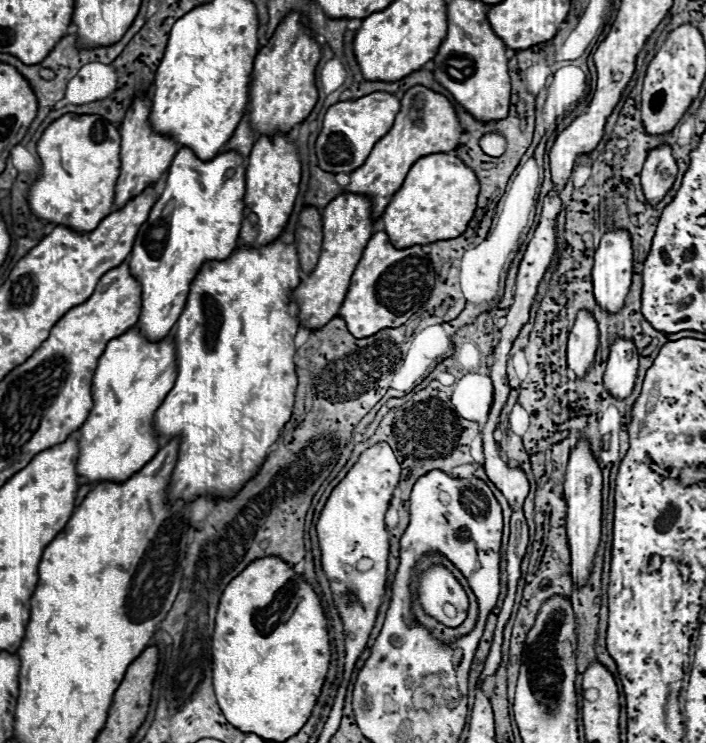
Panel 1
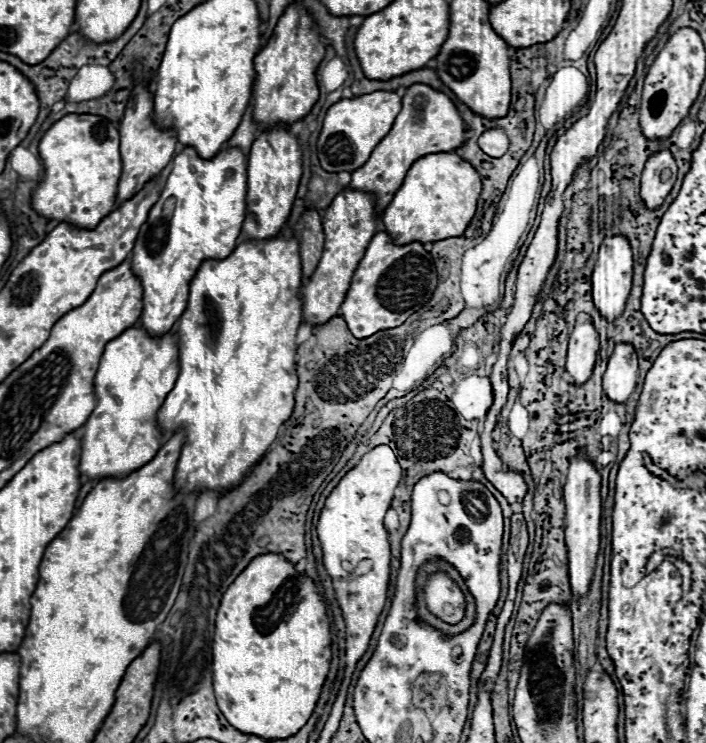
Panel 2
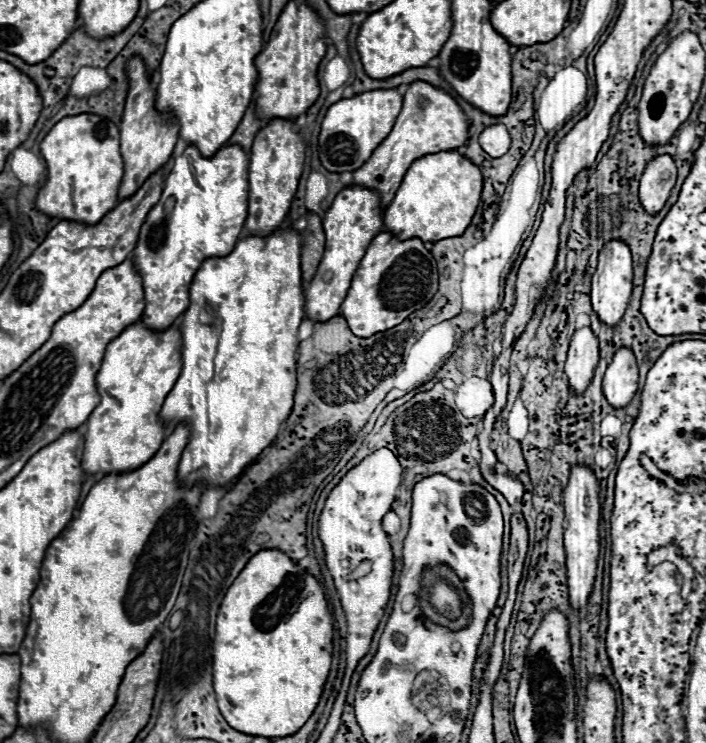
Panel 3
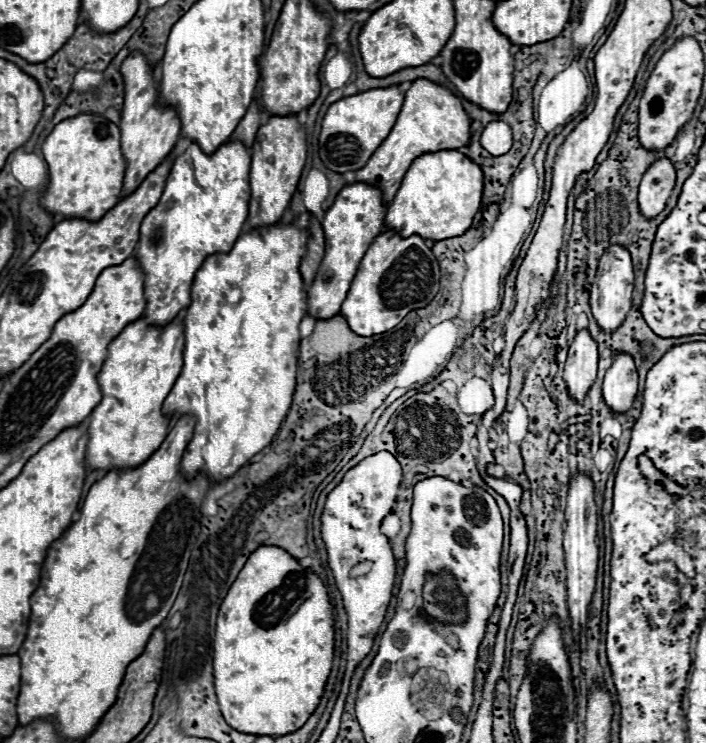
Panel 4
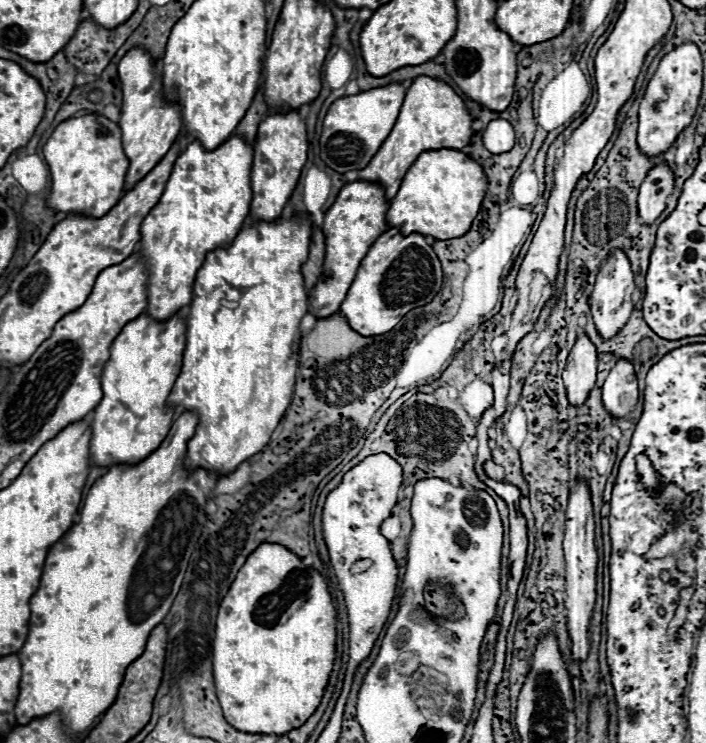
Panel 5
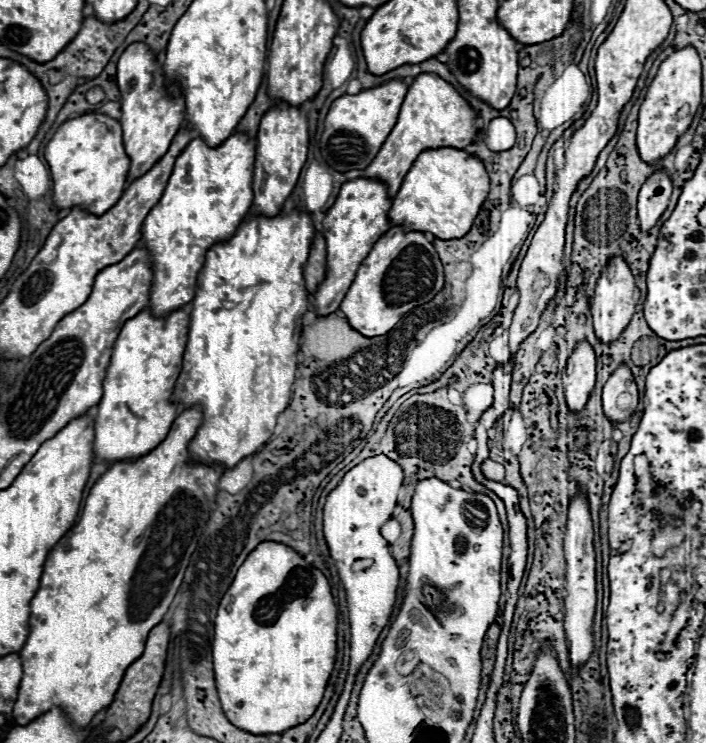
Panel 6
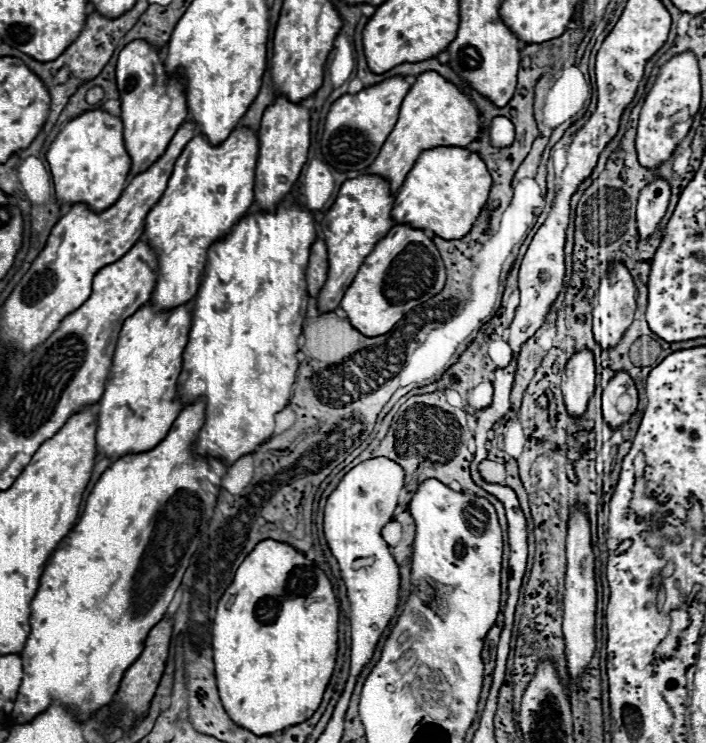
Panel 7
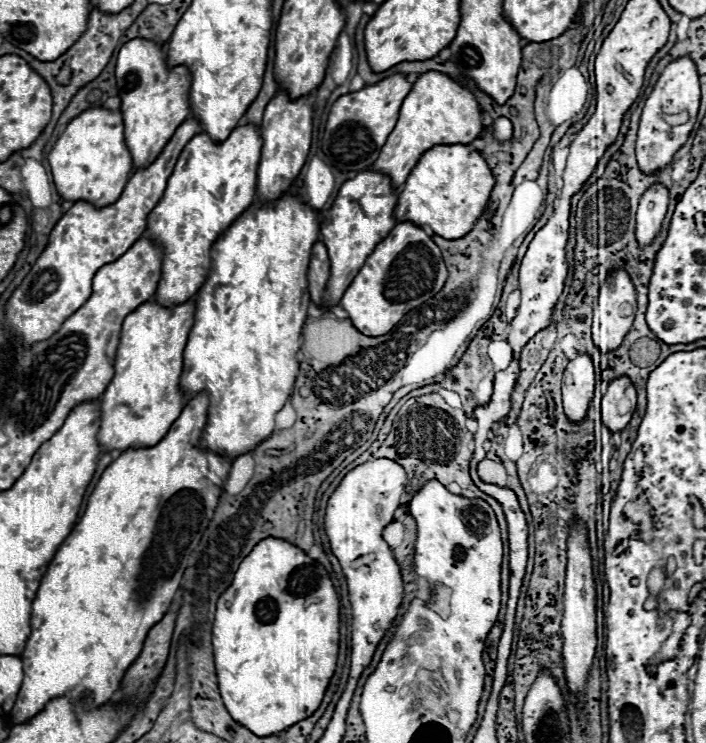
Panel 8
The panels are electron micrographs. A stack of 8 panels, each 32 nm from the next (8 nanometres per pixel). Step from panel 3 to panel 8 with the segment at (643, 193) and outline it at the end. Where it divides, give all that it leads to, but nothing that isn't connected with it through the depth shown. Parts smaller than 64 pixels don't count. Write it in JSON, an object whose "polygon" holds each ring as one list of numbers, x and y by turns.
{"polygon":[[662,184,650,186,640,198,636,218,636,240,640,248,646,248,654,242,666,216,666,206,668,206,668,190]]}

